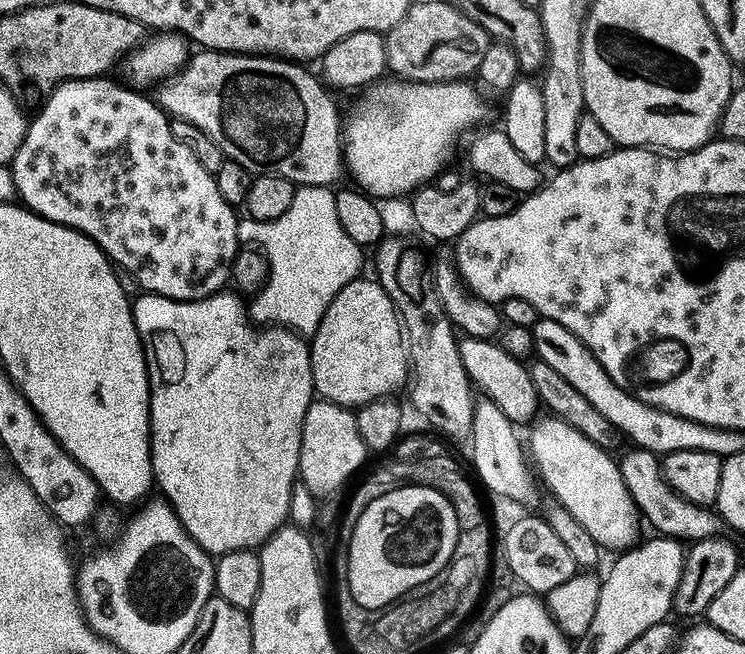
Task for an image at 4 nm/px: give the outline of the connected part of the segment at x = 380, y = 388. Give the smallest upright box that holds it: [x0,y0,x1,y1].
[310,278,410,410]

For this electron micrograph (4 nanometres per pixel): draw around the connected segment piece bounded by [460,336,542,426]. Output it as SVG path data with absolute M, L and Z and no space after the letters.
M464 336L460 340L460 353L462 366L466 366L469 380L479 389L481 387L483 395L492 400L514 425L527 425L537 419L536 407L540 408L542 404L540 395L531 381L529 369L517 357L506 354L506 350L502 350L495 339L480 340L476 336Z

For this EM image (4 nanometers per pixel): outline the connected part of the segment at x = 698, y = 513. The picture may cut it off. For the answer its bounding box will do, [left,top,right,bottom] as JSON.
[619,448,722,542]

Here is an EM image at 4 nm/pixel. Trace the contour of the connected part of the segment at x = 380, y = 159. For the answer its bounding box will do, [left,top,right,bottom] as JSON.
[342,78,488,197]

